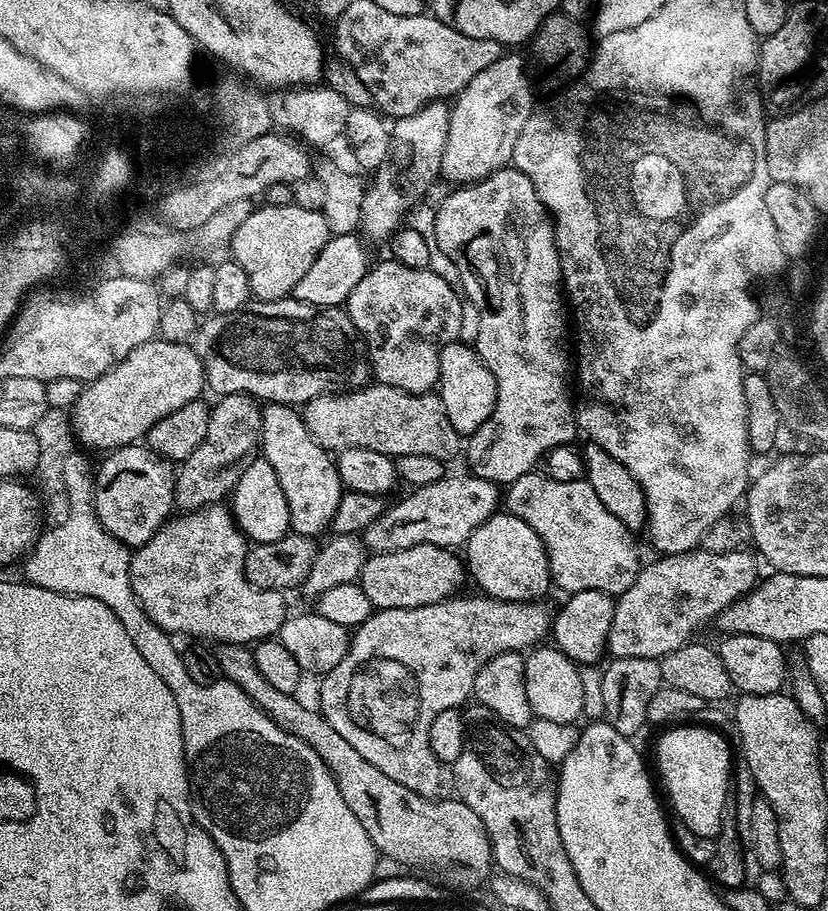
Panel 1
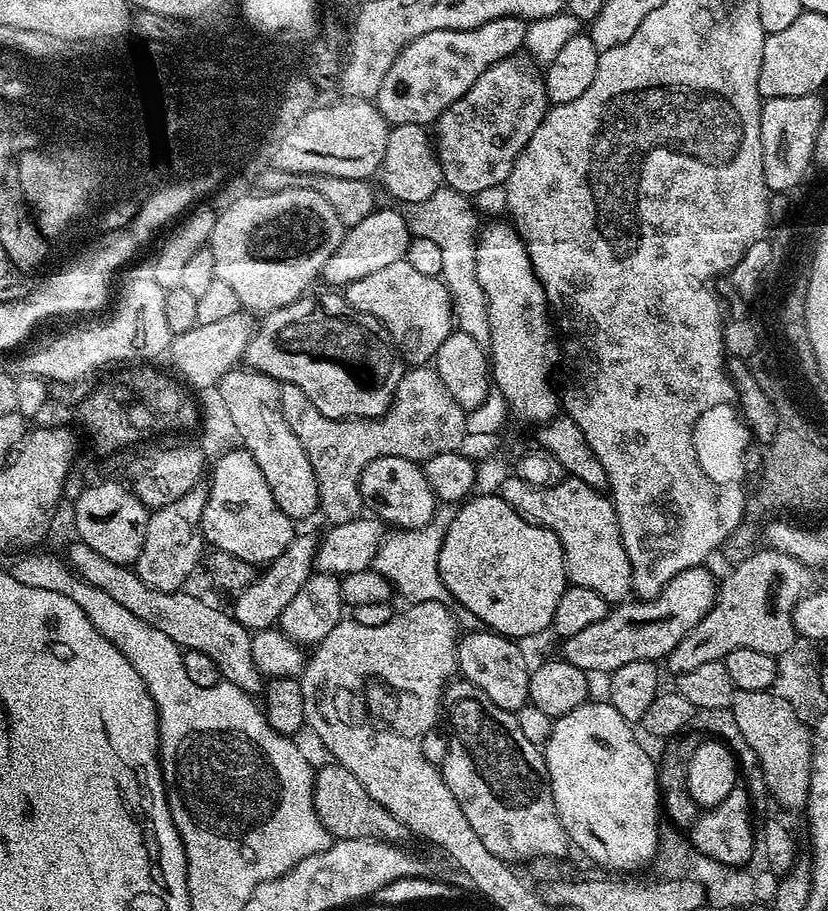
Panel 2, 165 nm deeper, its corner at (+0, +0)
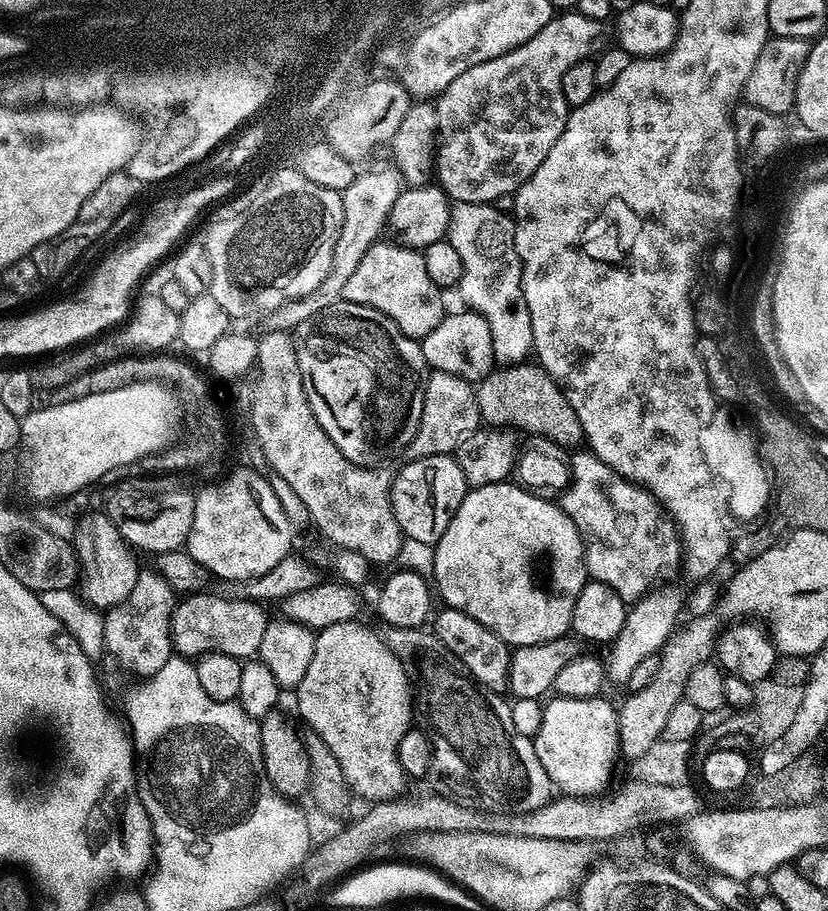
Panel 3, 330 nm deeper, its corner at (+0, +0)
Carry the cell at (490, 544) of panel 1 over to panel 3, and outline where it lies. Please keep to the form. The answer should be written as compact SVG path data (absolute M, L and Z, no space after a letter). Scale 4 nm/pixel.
M515 482L487 484L481 488L472 488L464 495L458 510L450 518L450 526L446 526L442 538L434 545L435 552L433 554L431 575L434 579L436 578L436 584L434 580L434 588L438 596L444 599L443 603L447 607L457 608L457 610L466 613L470 618L482 622L482 626L486 626L494 634L498 634L498 638L502 638L504 643L513 649L521 648L522 646L534 646L542 642L557 640L560 636L569 635L572 627L572 615L574 614L574 602L578 598L582 586L589 579L588 569L584 567L584 543L574 526L574 522L570 522L568 515L560 509L559 503L552 501L551 504L548 500L551 499L530 492L526 488L521 488Z

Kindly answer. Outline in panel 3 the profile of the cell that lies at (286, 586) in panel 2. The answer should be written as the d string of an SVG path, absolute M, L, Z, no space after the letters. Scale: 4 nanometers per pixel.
M207 591L188 594L172 611L172 646L185 658L197 658L208 652L228 654L239 660L255 657L260 650L269 613L263 612L255 600L233 598L231 595L208 596Z

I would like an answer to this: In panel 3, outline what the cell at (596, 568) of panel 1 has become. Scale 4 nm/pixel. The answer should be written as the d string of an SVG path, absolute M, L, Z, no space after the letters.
M590 450L571 453L568 487L559 493L558 503L582 538L589 577L610 586L625 602L635 602L647 593L657 583L660 571L681 557L675 525L660 502L645 488L623 480Z

